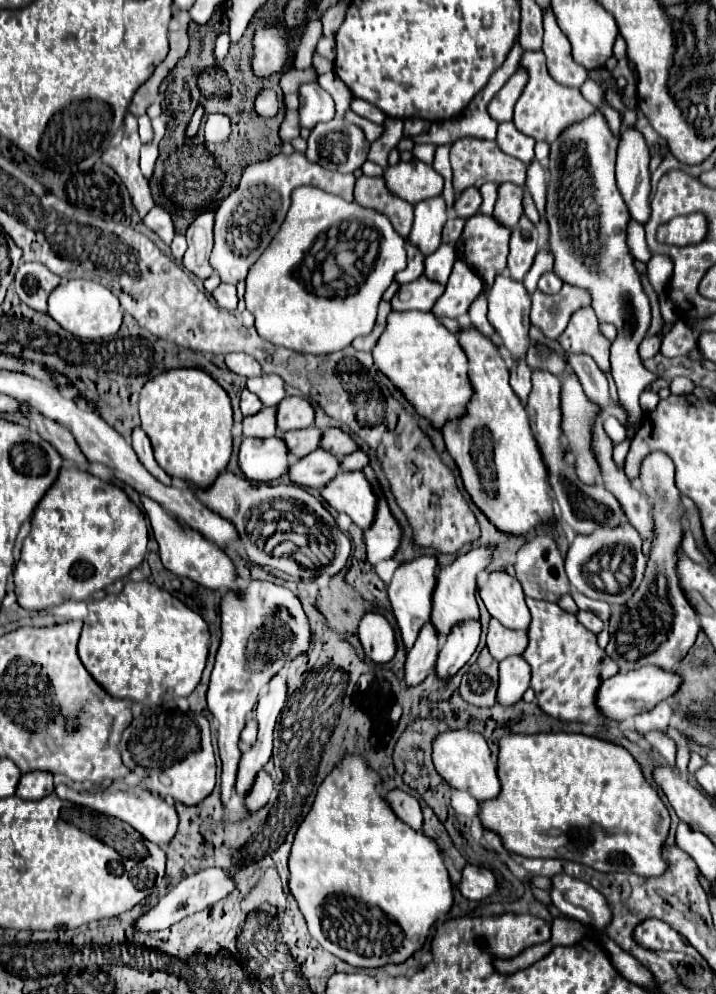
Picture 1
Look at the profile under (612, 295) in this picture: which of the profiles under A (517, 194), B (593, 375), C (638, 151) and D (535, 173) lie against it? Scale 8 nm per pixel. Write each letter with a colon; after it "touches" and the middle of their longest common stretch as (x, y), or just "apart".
A: apart
B: touches (624, 410)
C: touches (616, 181)
D: touches (545, 196)

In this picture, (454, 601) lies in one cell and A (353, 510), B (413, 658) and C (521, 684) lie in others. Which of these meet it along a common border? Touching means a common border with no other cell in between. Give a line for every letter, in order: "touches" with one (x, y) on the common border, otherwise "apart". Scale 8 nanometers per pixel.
A: apart
B: touches (435, 629)
C: apart

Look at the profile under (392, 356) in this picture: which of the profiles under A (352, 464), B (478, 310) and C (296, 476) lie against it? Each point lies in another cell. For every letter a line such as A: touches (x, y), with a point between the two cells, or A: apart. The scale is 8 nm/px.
A: apart
B: apart
C: apart

